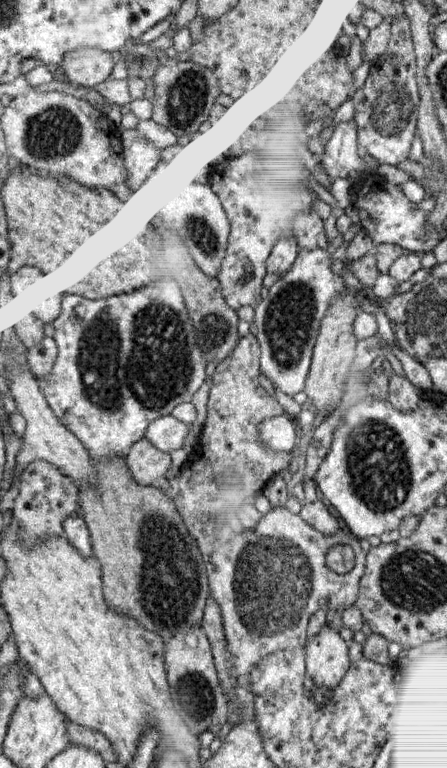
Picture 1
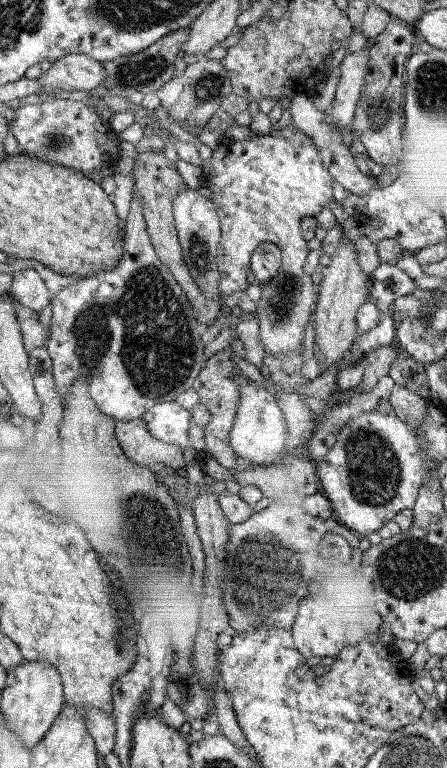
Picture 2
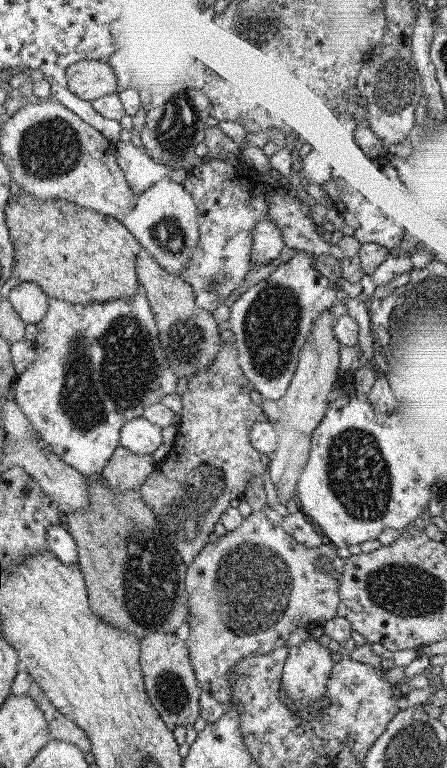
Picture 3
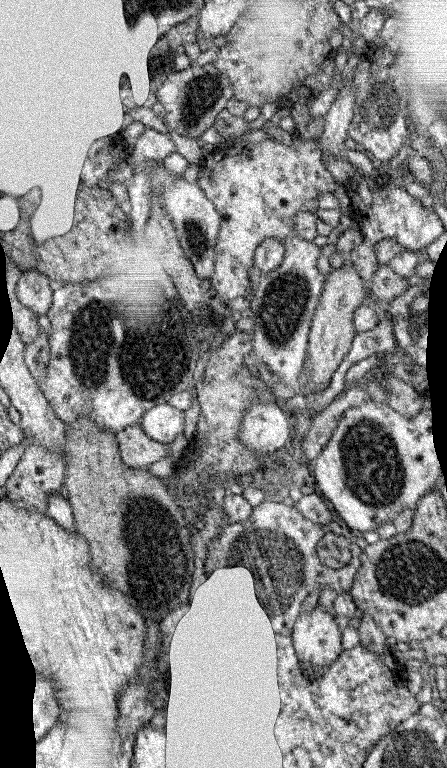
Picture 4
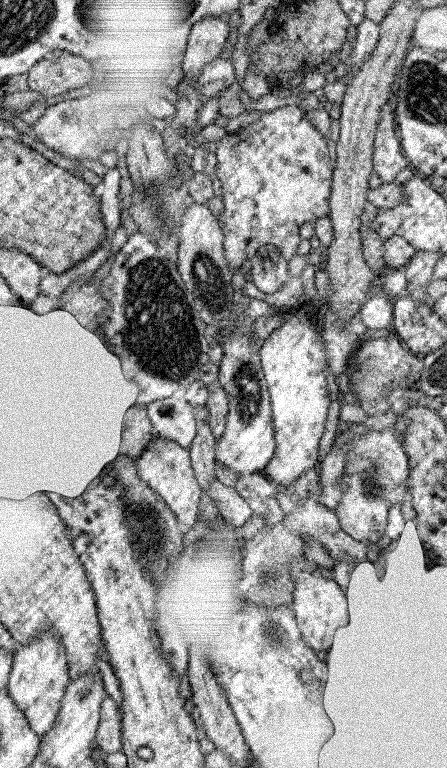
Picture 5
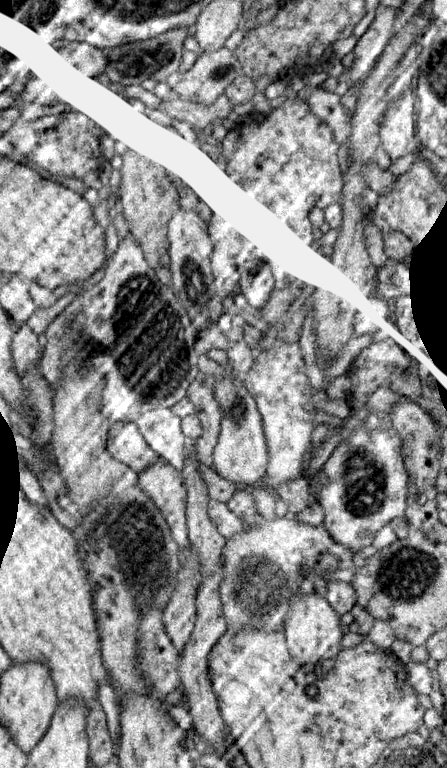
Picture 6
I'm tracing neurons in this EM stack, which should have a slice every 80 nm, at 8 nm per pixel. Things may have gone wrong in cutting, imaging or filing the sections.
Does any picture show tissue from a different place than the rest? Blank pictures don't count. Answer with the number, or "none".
none

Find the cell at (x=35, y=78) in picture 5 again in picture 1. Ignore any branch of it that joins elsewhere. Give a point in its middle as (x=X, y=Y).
(x=91, y=68)

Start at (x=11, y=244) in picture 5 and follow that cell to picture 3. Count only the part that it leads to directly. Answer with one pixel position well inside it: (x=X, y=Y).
(x=72, y=253)

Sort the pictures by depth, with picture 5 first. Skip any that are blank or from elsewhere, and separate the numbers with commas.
5, 6, 2, 4, 1, 3

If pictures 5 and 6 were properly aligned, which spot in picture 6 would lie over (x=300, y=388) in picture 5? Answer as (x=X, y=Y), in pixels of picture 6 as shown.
(x=289, y=403)

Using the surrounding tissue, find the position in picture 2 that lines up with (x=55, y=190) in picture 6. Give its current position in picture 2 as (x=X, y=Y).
(x=66, y=176)

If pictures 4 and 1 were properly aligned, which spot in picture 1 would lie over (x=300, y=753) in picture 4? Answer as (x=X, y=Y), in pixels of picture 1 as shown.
(x=312, y=764)

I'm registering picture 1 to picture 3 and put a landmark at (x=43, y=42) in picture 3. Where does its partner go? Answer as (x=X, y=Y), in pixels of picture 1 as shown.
(x=48, y=27)

